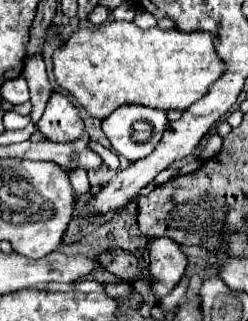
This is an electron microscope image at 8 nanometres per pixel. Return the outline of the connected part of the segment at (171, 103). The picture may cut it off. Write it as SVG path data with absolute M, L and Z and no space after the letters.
M110 21L94 29L76 31L56 49L52 57L54 75L58 85L96 119L106 119L108 113L124 103L186 111L226 71L212 41L214 35L204 31L184 33L178 29L162 31L158 27L142 31L134 23Z

